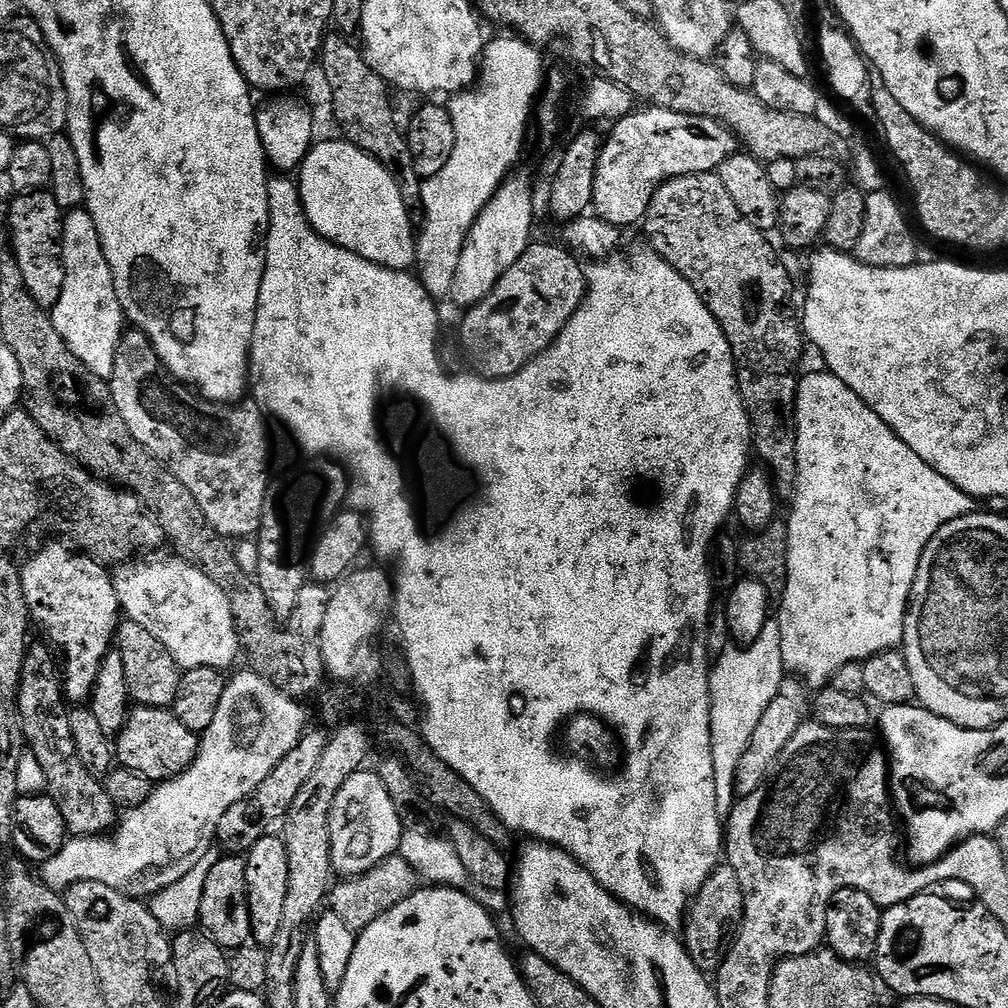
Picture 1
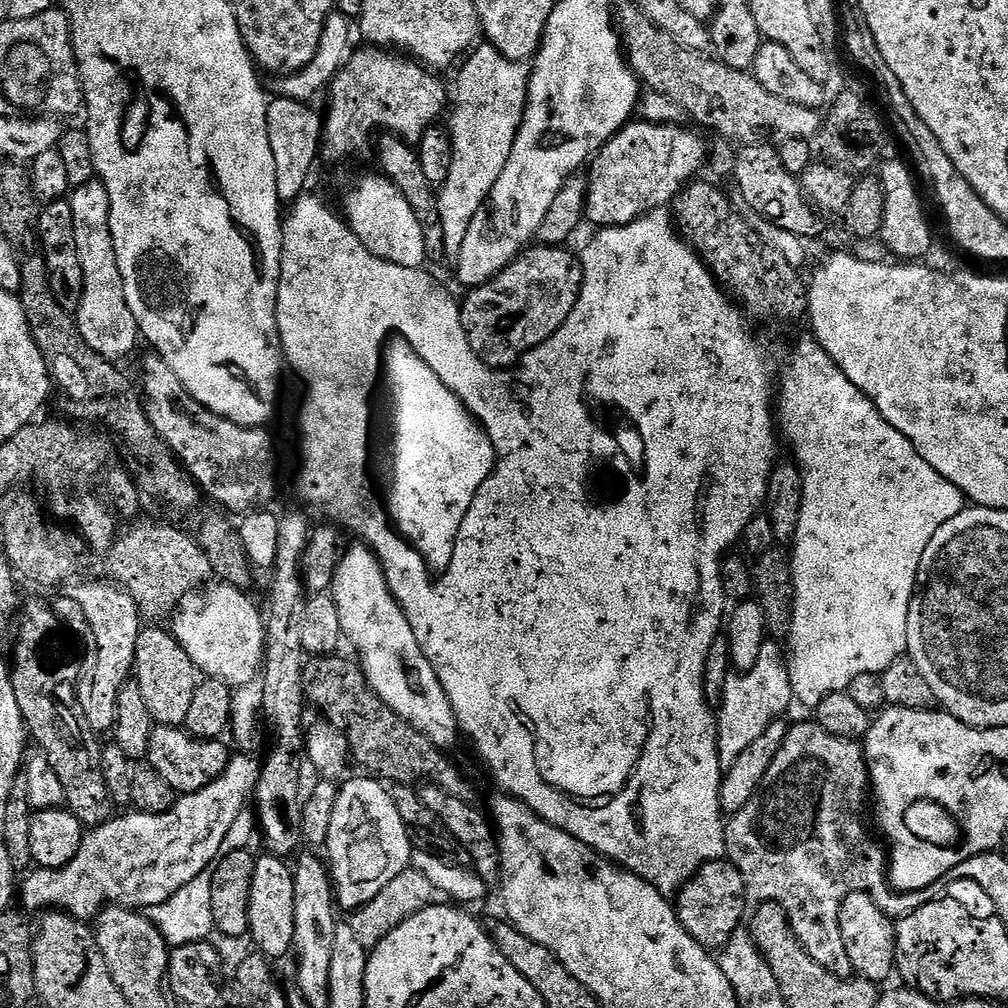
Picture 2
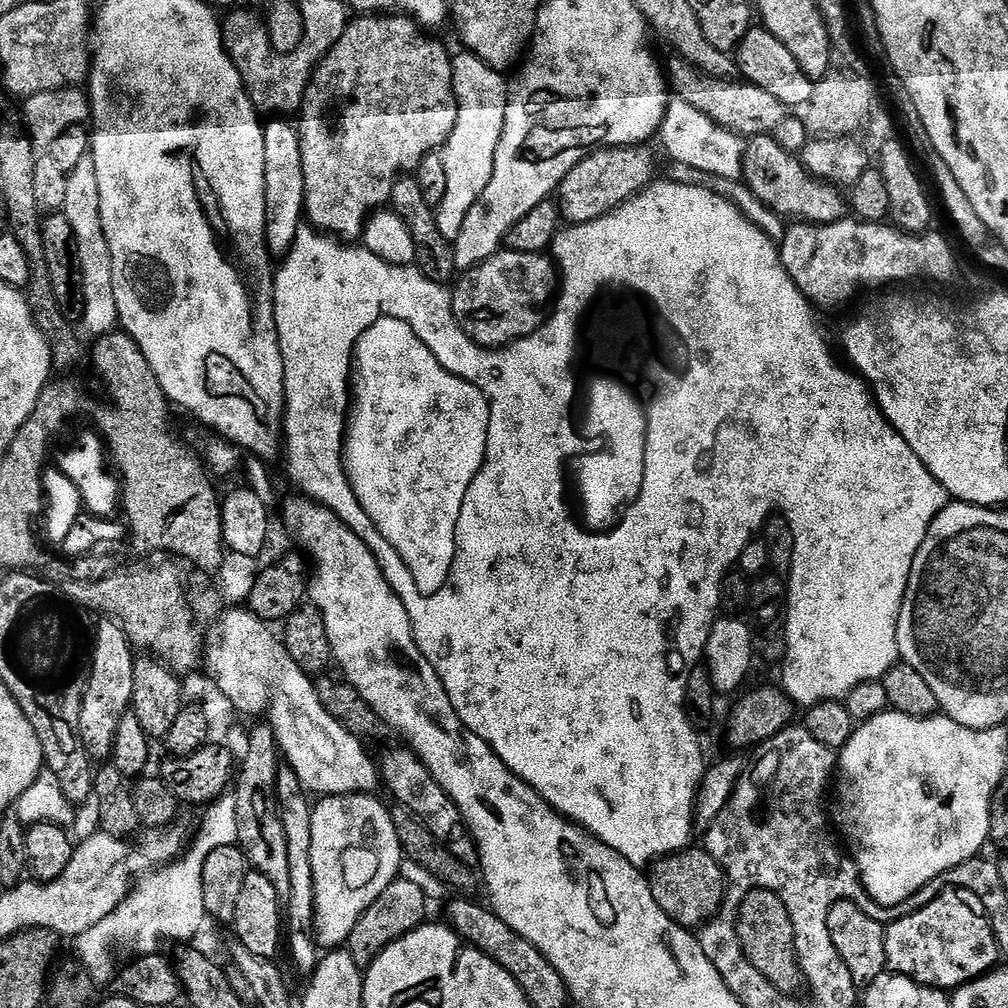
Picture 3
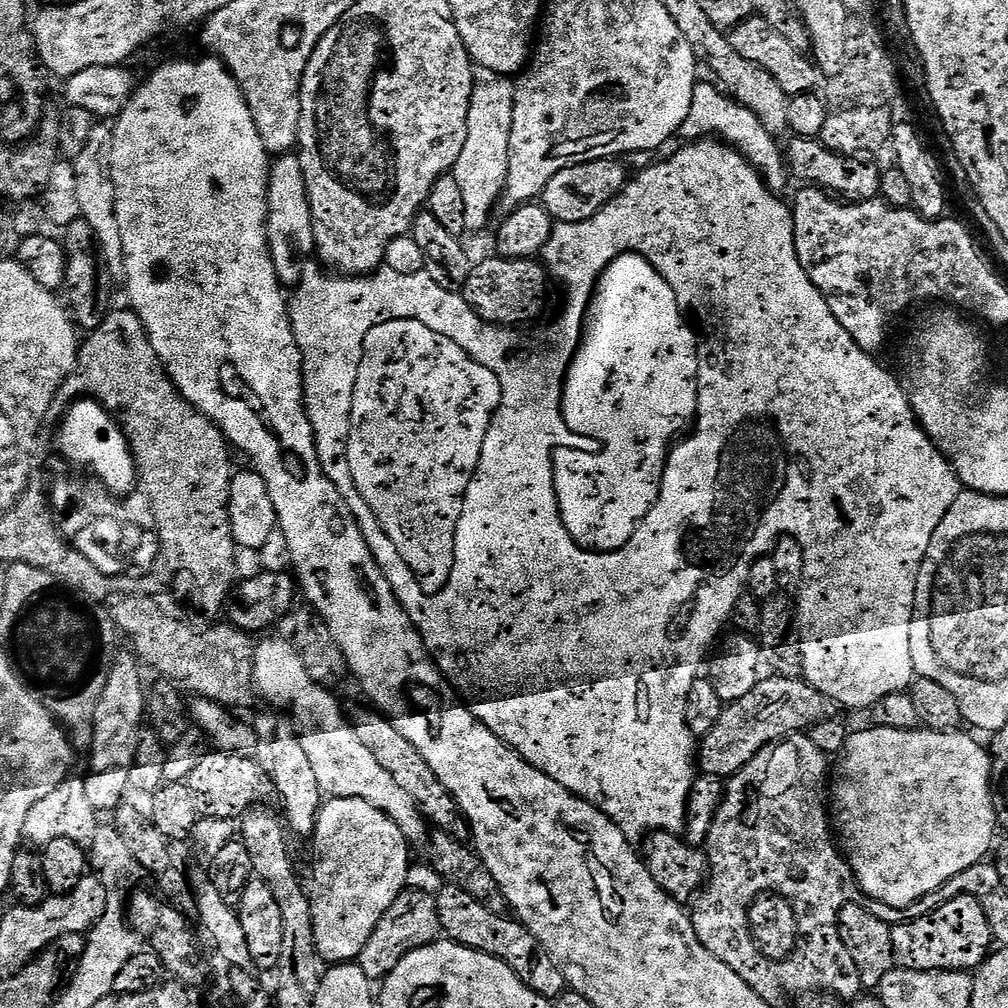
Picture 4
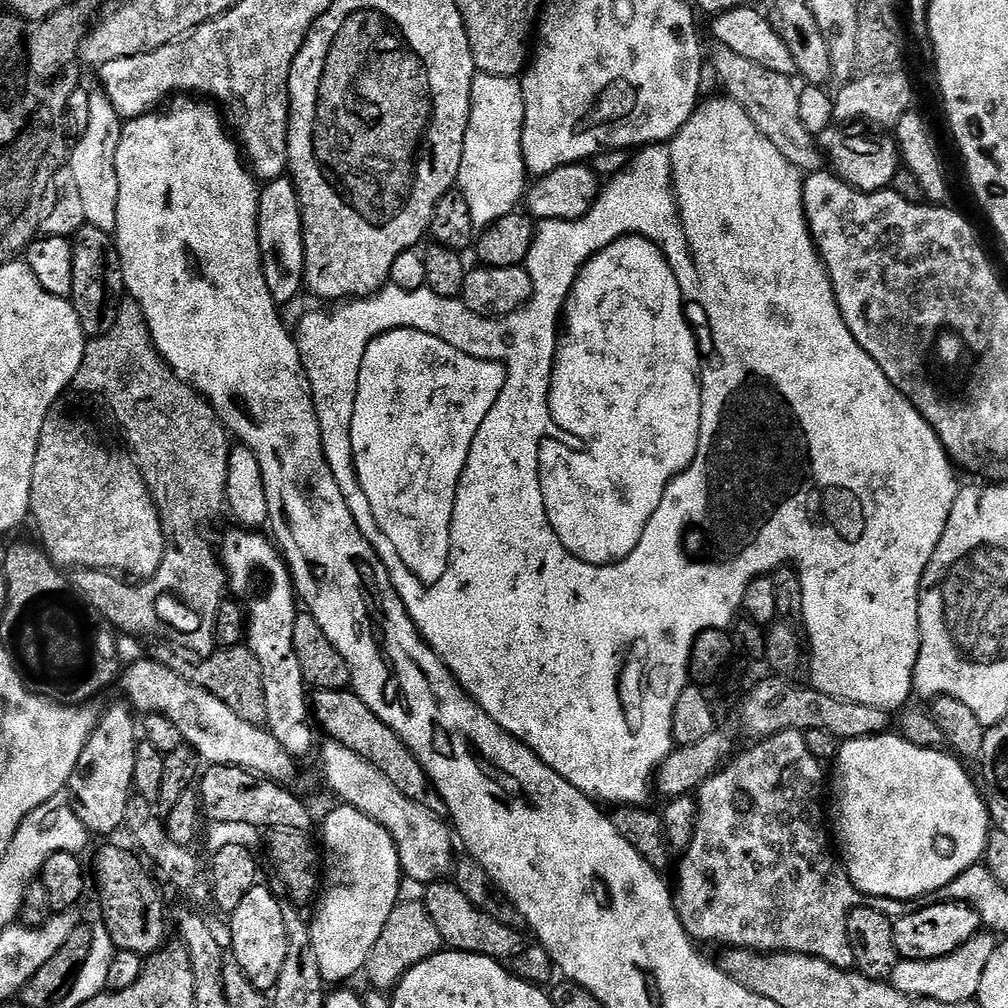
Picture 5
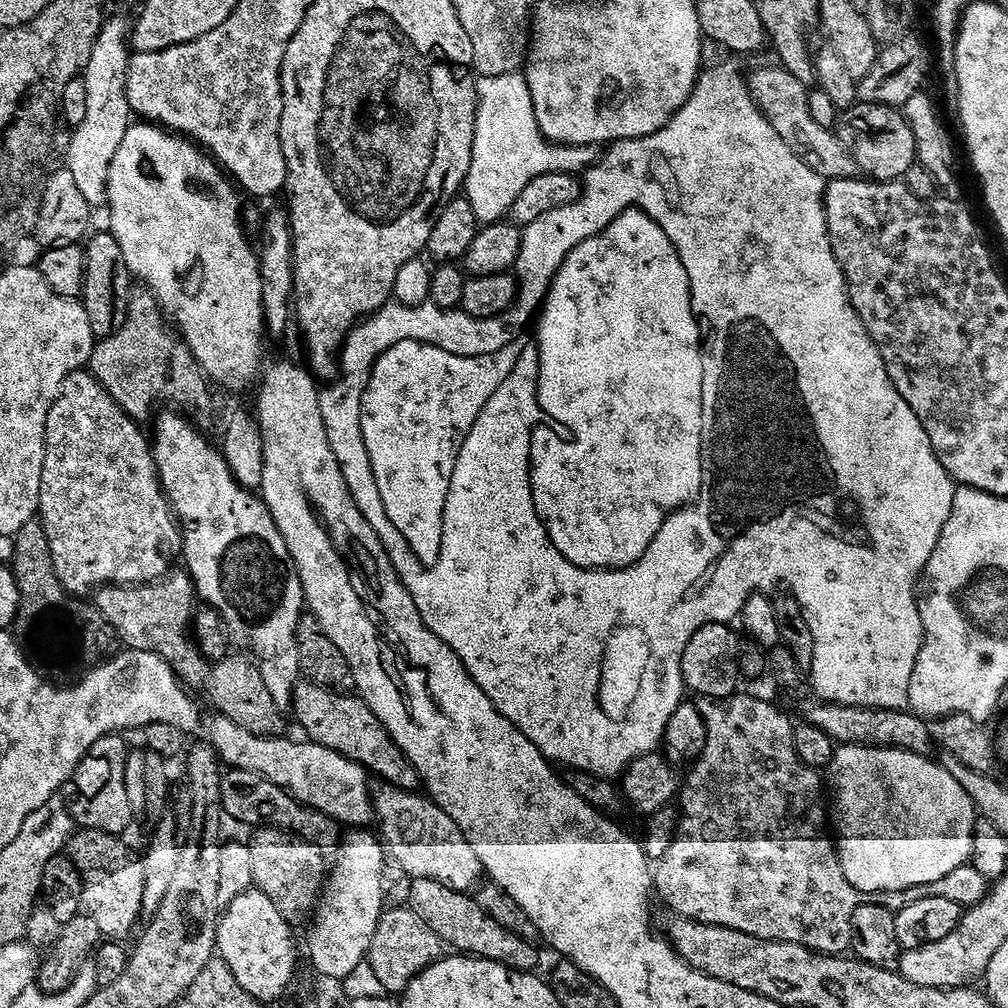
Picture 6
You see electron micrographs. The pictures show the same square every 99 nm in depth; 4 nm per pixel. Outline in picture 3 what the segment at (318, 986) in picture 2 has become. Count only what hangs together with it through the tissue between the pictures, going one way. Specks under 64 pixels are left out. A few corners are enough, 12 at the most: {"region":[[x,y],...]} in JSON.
{"region":[[292,765],[277,770],[286,832],[290,952],[311,975],[315,939],[312,806]]}

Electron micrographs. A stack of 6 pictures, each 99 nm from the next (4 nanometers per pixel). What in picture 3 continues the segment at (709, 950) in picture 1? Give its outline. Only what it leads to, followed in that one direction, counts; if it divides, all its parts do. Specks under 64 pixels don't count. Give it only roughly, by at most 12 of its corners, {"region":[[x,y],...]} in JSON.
{"region":[[703,847],[650,868],[658,906],[689,930],[708,924],[726,893]]}

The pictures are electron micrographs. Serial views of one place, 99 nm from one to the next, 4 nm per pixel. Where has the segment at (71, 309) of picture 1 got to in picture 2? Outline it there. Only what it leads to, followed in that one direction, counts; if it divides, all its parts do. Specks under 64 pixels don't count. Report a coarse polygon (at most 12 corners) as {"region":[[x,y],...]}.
{"region":[[98,178],[68,198],[83,292],[74,320],[117,361],[139,341]]}

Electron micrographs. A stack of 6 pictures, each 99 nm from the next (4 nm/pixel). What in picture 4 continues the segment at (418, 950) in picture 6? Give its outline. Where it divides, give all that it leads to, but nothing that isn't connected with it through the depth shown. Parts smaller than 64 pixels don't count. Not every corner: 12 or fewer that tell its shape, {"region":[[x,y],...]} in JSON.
{"region":[[401,891],[358,958],[370,982],[437,939],[435,895]]}

